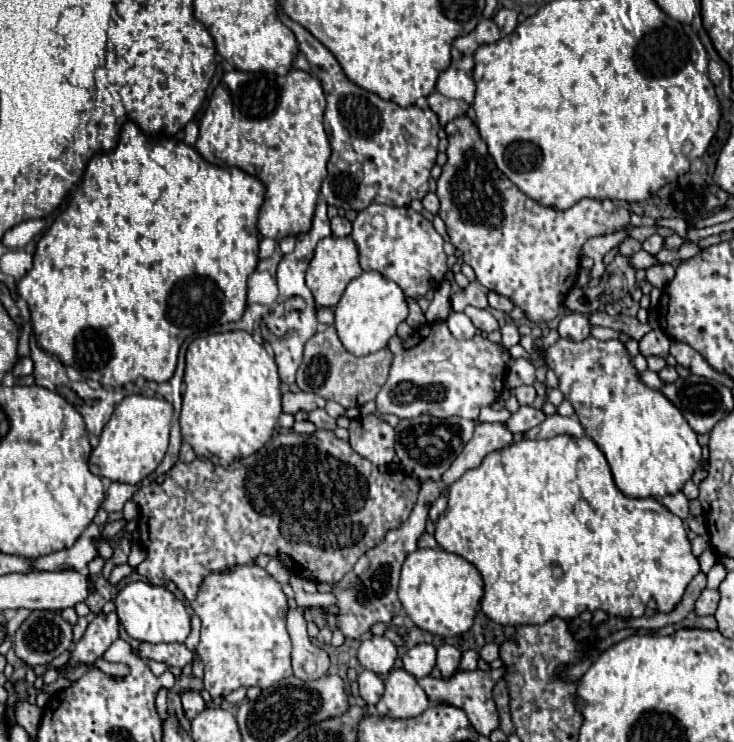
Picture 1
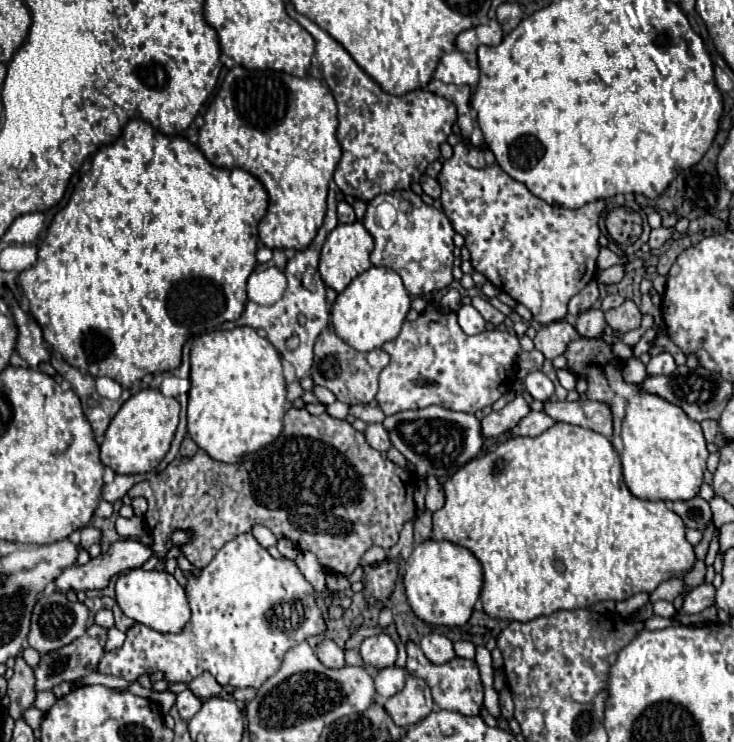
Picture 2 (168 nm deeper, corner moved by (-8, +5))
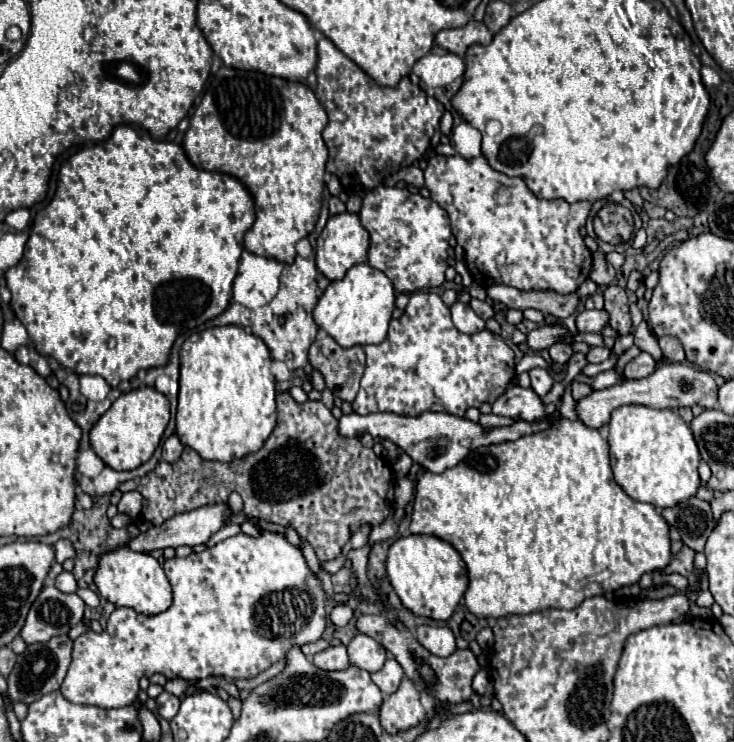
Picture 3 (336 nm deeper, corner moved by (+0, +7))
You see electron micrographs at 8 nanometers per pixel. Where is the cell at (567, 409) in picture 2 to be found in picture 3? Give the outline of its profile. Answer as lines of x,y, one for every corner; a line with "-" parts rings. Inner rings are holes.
660,364
656,372
652,372
652,376
640,380
626,380
614,384
612,388
592,392
590,396
578,400
578,414
586,426
600,430
610,420
612,410
624,404
644,404
652,408
678,408
678,406
690,408
692,404
700,404
702,408
716,408
718,384
710,372
692,368
688,364

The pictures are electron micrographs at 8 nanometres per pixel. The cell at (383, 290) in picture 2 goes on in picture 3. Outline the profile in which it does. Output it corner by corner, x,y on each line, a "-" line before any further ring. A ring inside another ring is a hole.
370,264
352,266
342,280
332,280
320,296
312,316
320,330
332,336
340,346
368,346
386,340
388,322
394,310
394,288
388,276

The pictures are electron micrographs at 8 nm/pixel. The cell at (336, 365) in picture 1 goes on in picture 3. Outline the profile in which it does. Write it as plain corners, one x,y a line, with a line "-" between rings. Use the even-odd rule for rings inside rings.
318,332
316,342
310,346
310,364
322,372
326,388
330,388
336,398
346,402
356,398
366,366
362,346
342,348
326,332

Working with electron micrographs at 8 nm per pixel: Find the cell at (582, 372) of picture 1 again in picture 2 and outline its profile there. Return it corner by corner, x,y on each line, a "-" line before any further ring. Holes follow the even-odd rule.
604,338
572,340
564,356
568,360
568,370
588,382
588,400
604,402
612,410
612,446
622,460
624,482
630,492
642,500
674,502
694,498
700,490
708,460
708,448
700,424
690,420
680,406
644,392
638,384
624,382
614,346

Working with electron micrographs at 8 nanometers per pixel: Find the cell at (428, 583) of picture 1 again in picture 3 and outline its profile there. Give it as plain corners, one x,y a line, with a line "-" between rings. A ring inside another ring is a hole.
410,534
398,538
388,550
386,572
402,604
410,612
432,620
448,620
468,586
468,570
460,554
436,536

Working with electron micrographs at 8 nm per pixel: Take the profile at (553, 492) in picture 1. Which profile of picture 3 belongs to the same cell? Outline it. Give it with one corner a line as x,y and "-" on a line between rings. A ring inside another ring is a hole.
558,418
550,430
544,430
544,432
538,432
532,436
522,436
520,440
514,440
514,442
476,448
476,452
472,452
460,464
456,464
454,468
448,468
448,472
442,472
442,474
424,472
416,484
416,496
414,496
414,504
412,504
412,520
410,520
409,530
412,534
438,536
456,548
456,552
466,562
466,568
470,566
470,582
468,582
466,594
464,594
464,604
478,618
532,614
532,612
544,610
544,608
572,610
584,598
592,598
598,594
610,594
622,586
636,584
644,572
662,570
670,562
670,538
668,538
666,520
654,510
652,504
632,500
614,482
610,458
608,458
608,442
604,440
604,436
596,428
588,428
586,424
580,424
580,420
570,422
566,418

